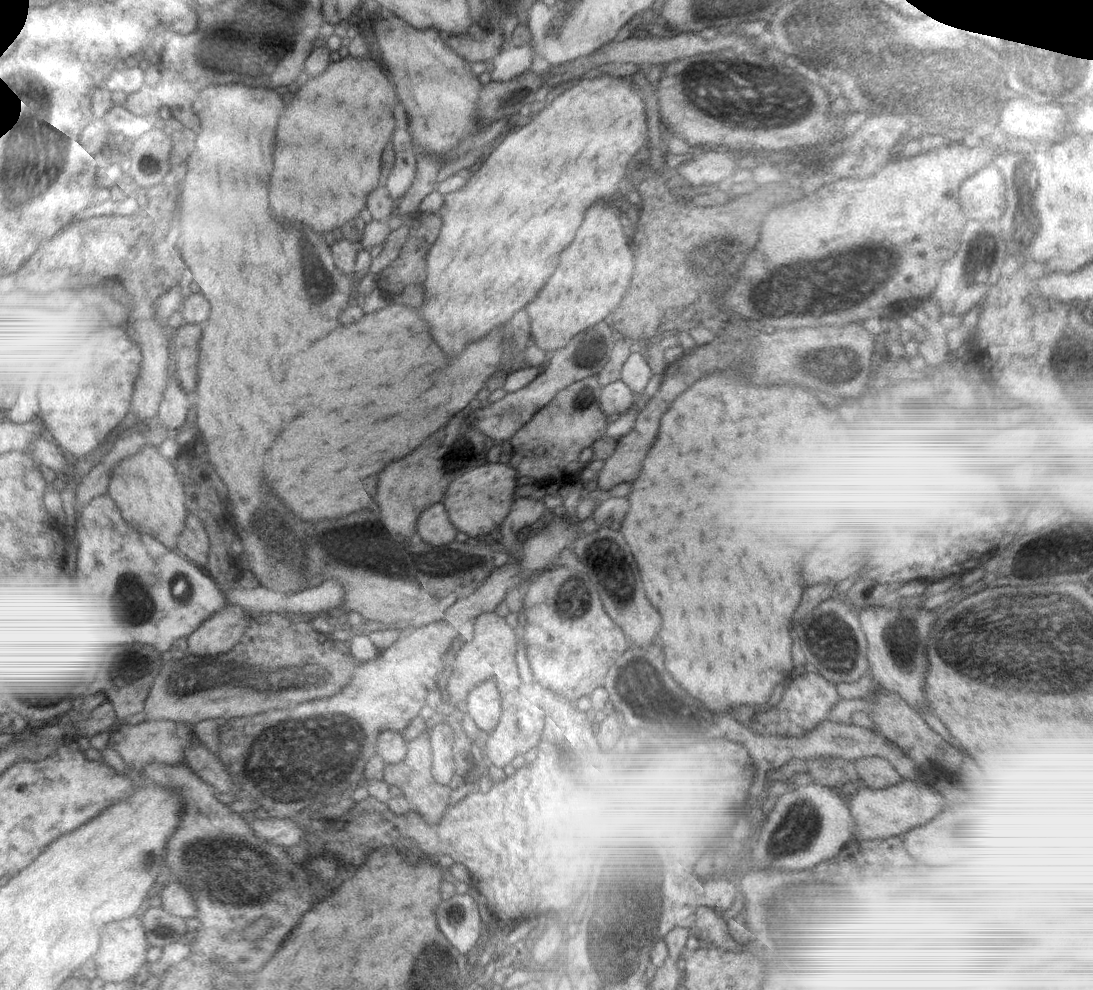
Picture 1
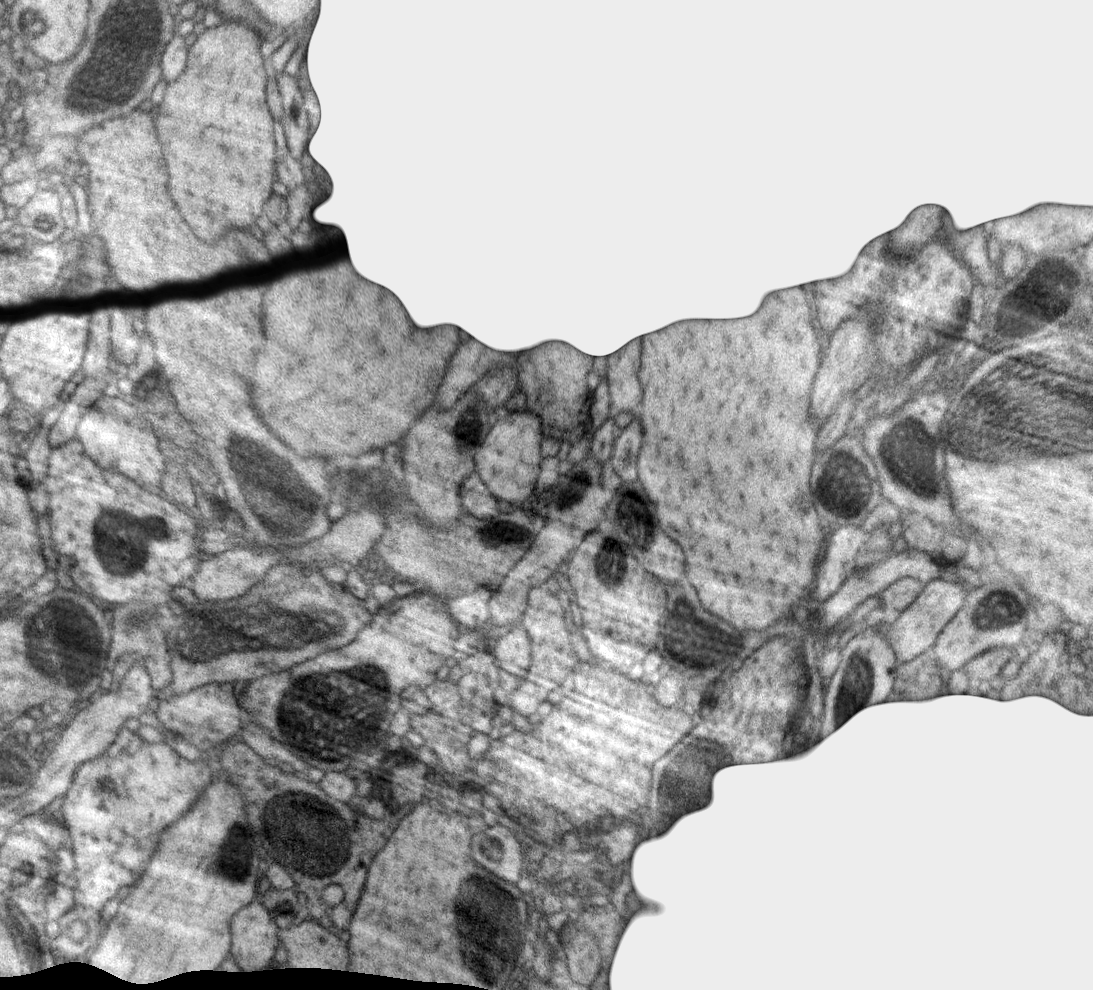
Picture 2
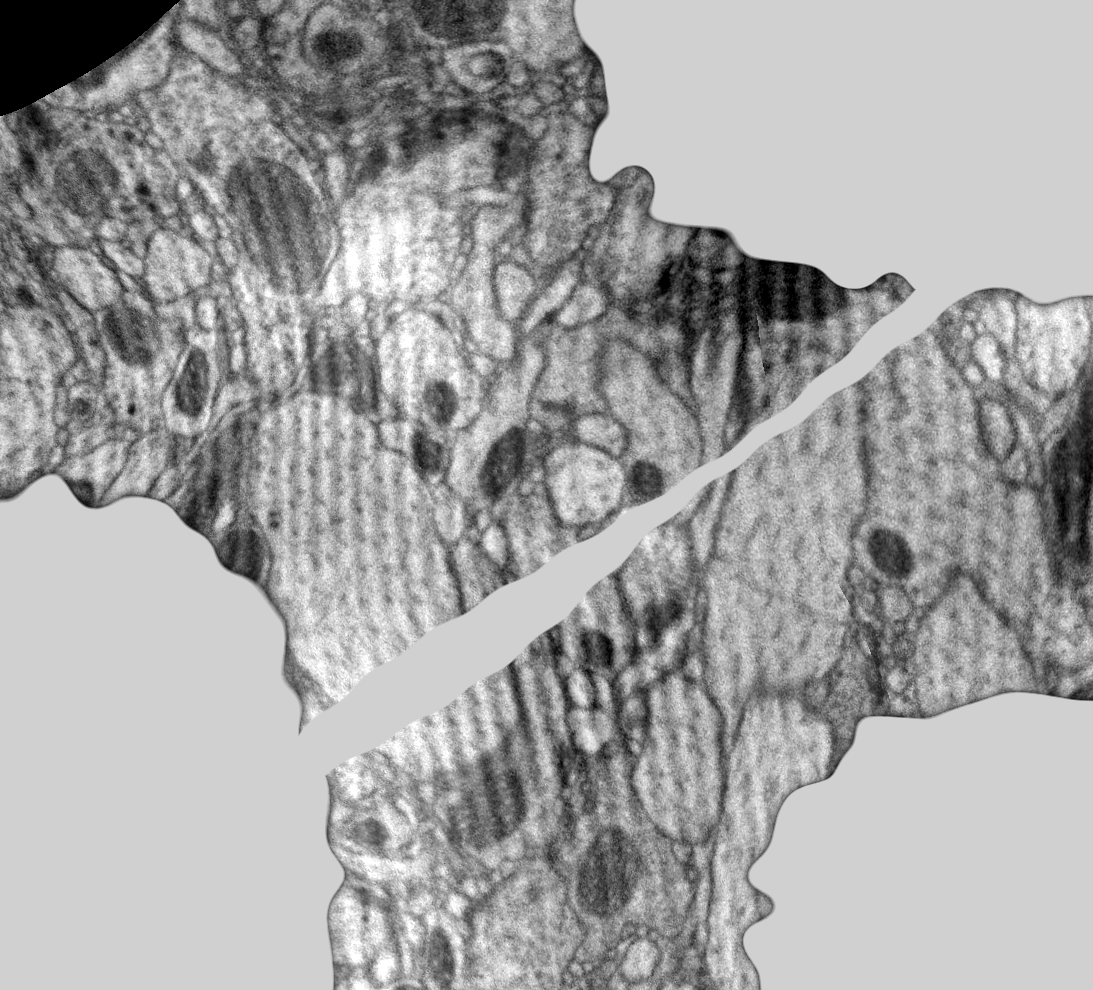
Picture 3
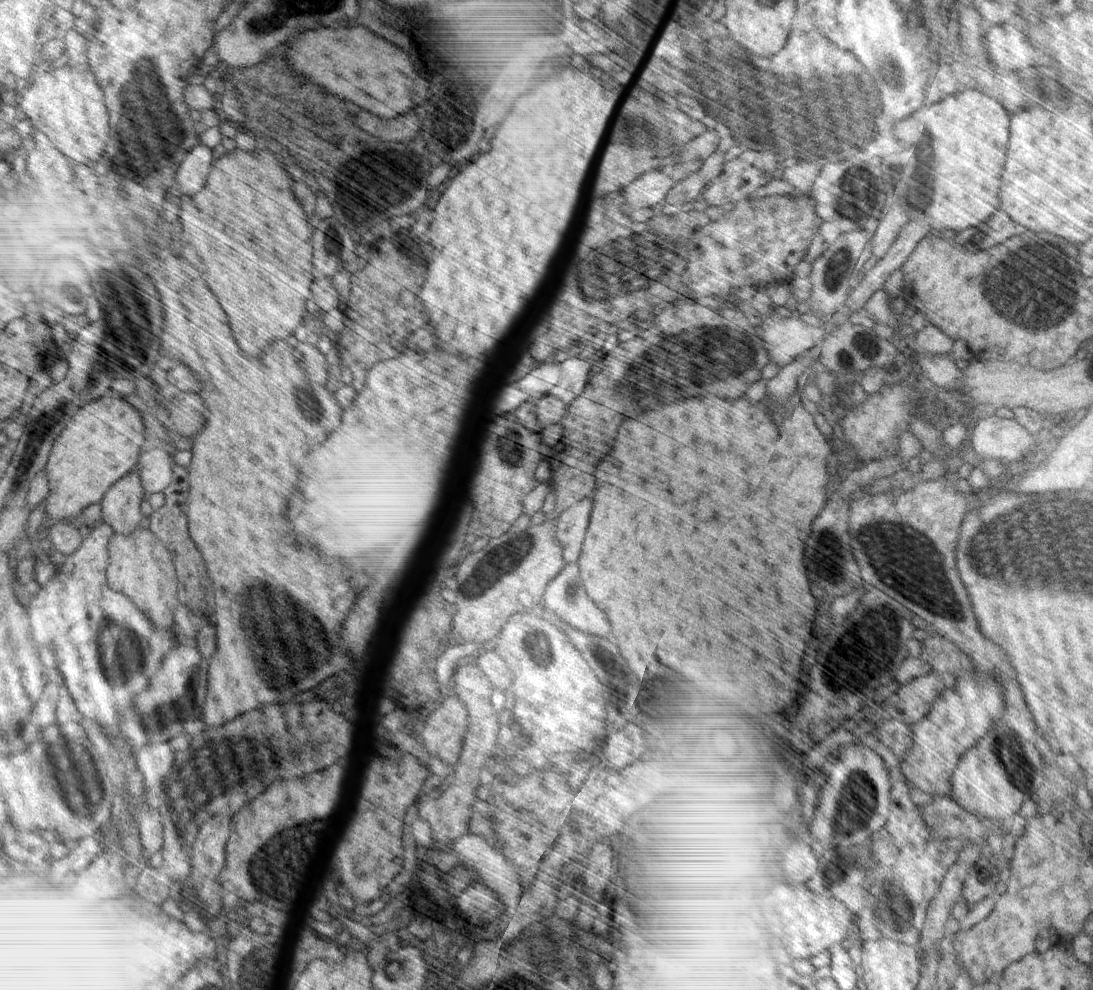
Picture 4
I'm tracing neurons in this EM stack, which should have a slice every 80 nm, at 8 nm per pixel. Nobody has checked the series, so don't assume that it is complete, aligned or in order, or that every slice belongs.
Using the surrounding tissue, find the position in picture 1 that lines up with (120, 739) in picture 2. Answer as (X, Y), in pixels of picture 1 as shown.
(64, 755)

